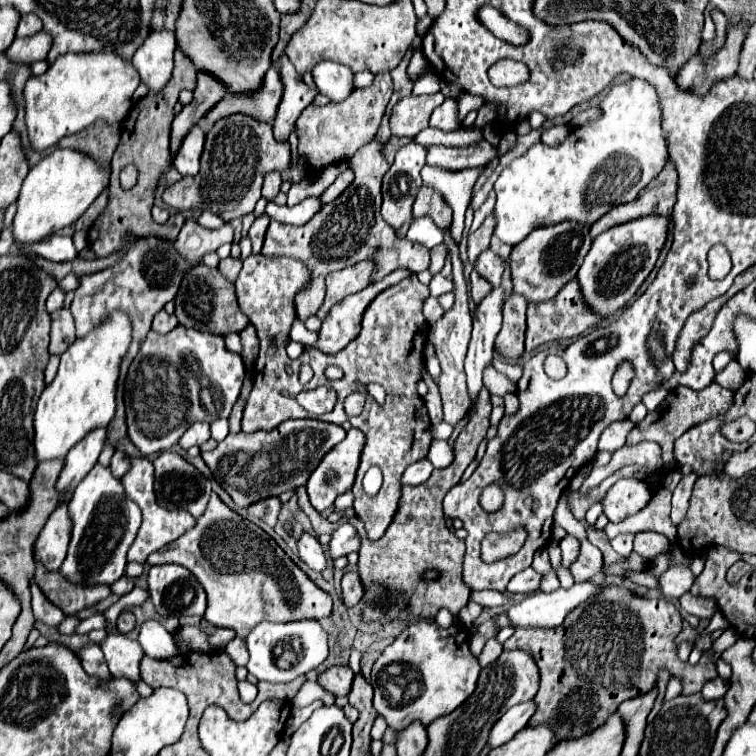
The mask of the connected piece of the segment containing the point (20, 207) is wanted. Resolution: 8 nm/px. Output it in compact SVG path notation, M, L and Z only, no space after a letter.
M55 149L35 167L31 167L21 187L21 195L17 199L17 215L13 221L15 241L37 243L47 235L73 225L99 197L99 193L107 189L109 177L111 167L103 167L97 159L73 149Z

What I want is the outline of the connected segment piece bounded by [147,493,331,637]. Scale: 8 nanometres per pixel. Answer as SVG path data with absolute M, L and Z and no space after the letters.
M211 493L205 513L197 523L181 535L179 541L155 551L147 559L149 565L177 563L187 567L207 591L205 619L215 627L235 629L245 637L261 621L301 621L323 619L331 613L331 597L321 591L255 523L231 511L215 493Z

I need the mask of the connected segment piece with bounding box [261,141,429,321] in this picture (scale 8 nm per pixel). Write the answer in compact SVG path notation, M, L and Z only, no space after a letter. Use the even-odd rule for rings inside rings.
M371 141L369 145L361 147L347 163L349 169L355 173L355 183L351 183L351 187L339 199L323 205L323 211L319 211L319 215L315 215L311 223L301 227L271 221L265 235L265 243L261 251L263 255L285 255L285 257L301 259L311 269L309 287L303 289L295 299L297 317L301 321L305 321L307 317L319 311L325 299L325 277L331 271L351 267L363 259L375 259L377 263L373 281L383 279L395 269L409 269L413 273L429 269L429 249L419 243L399 239L395 235L395 229L389 223L385 223L379 213L381 179L389 171L389 163L383 157L383 143ZM373 215L375 215L375 223L373 223Z

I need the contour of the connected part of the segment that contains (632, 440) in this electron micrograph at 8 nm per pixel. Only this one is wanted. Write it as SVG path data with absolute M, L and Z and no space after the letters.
M711 383L703 391L687 391L687 387L685 389L677 387L653 413L647 413L647 417L631 429L627 437L627 445L637 445L641 441L655 441L662 449L663 468L670 470L676 464L673 448L677 437L683 435L691 425L707 421L709 417L715 415L723 415L731 407L731 399L733 399L733 391L719 387L717 383Z

